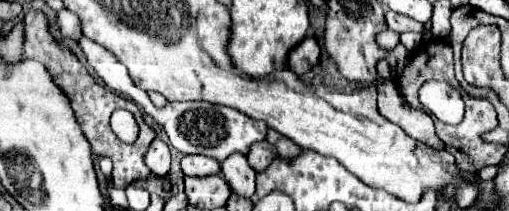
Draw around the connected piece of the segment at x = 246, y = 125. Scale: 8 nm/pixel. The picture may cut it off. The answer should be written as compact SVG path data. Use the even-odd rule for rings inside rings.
M119 63L119 73L113 73L113 91L125 93L129 95L139 107L143 107L149 115L153 115L153 119L163 125L171 145L185 153L199 153L199 155L207 155L217 159L219 163L225 161L231 153L247 153L251 143L255 141L263 141L265 133L267 133L267 125L263 121L255 121L249 119L247 115L231 109L231 107L223 107L223 105L213 105L213 103L205 103L205 101L187 101L187 103L167 103L163 109L151 109L151 99L145 91L141 91L139 87L133 85L131 77L127 75L127 69Z

